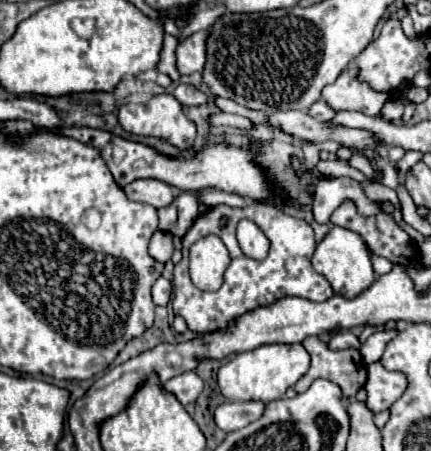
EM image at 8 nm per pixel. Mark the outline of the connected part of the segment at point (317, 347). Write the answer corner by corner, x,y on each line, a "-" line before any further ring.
308,336
302,346
310,354
308,372
294,384
296,392
306,392
316,378
334,382
342,390
342,398
350,400
366,384
366,364
354,348
330,350
318,336

